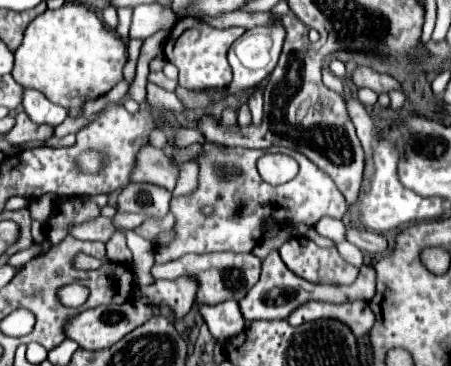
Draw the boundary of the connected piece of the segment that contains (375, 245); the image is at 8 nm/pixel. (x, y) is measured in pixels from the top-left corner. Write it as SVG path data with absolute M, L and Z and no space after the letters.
M346 228L346 240L352 242L354 246L358 246L360 250L366 250L366 252L372 252L372 254L388 252L386 238L376 234L376 232L368 232L368 230L358 232L356 228Z

